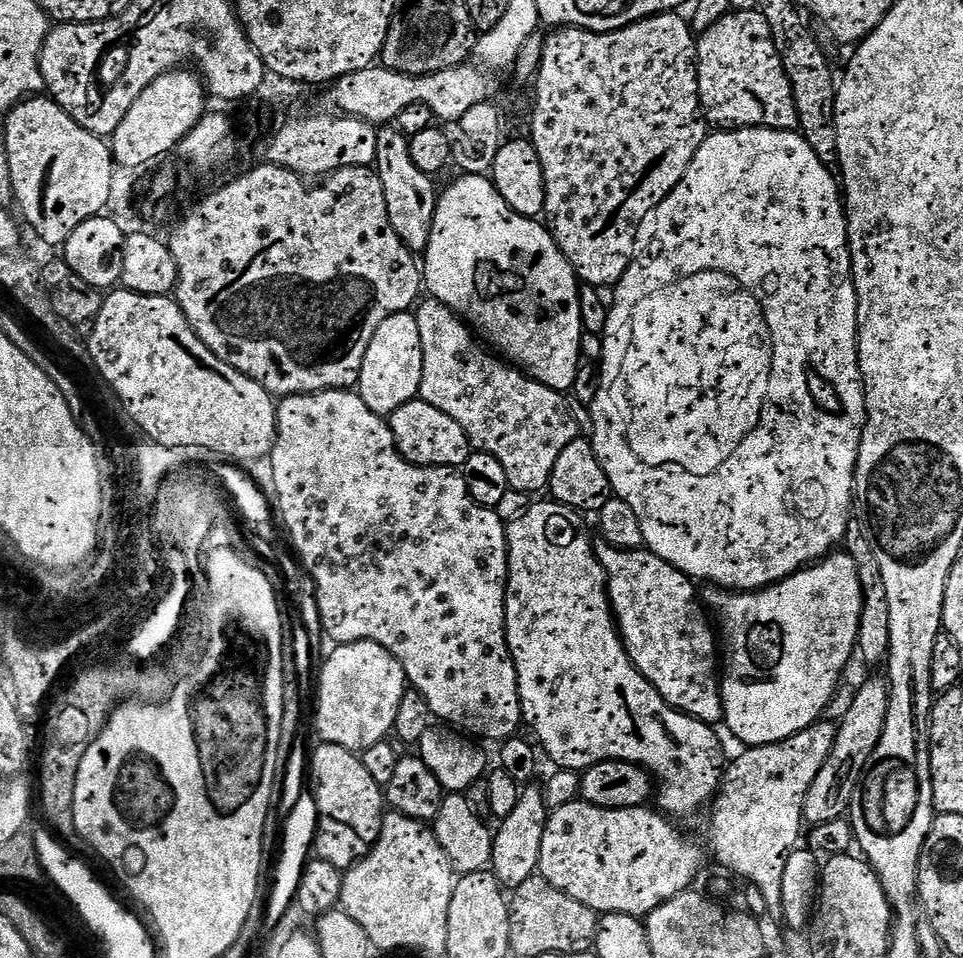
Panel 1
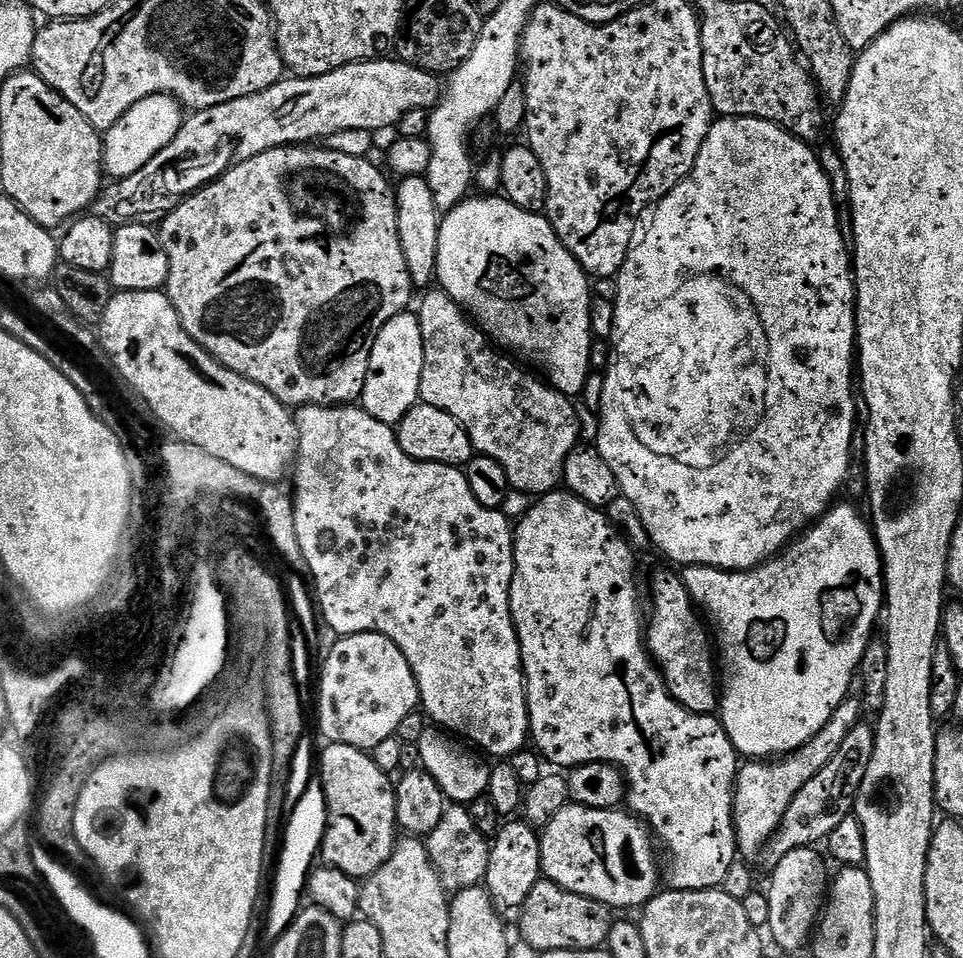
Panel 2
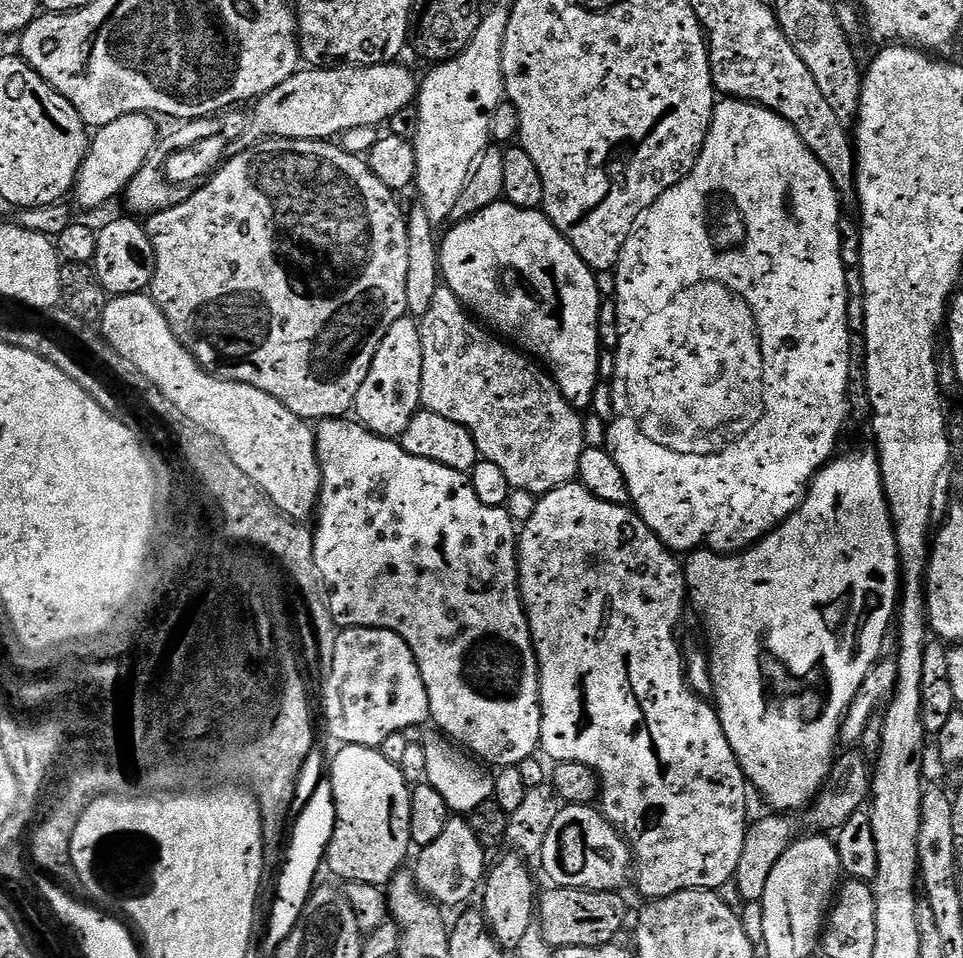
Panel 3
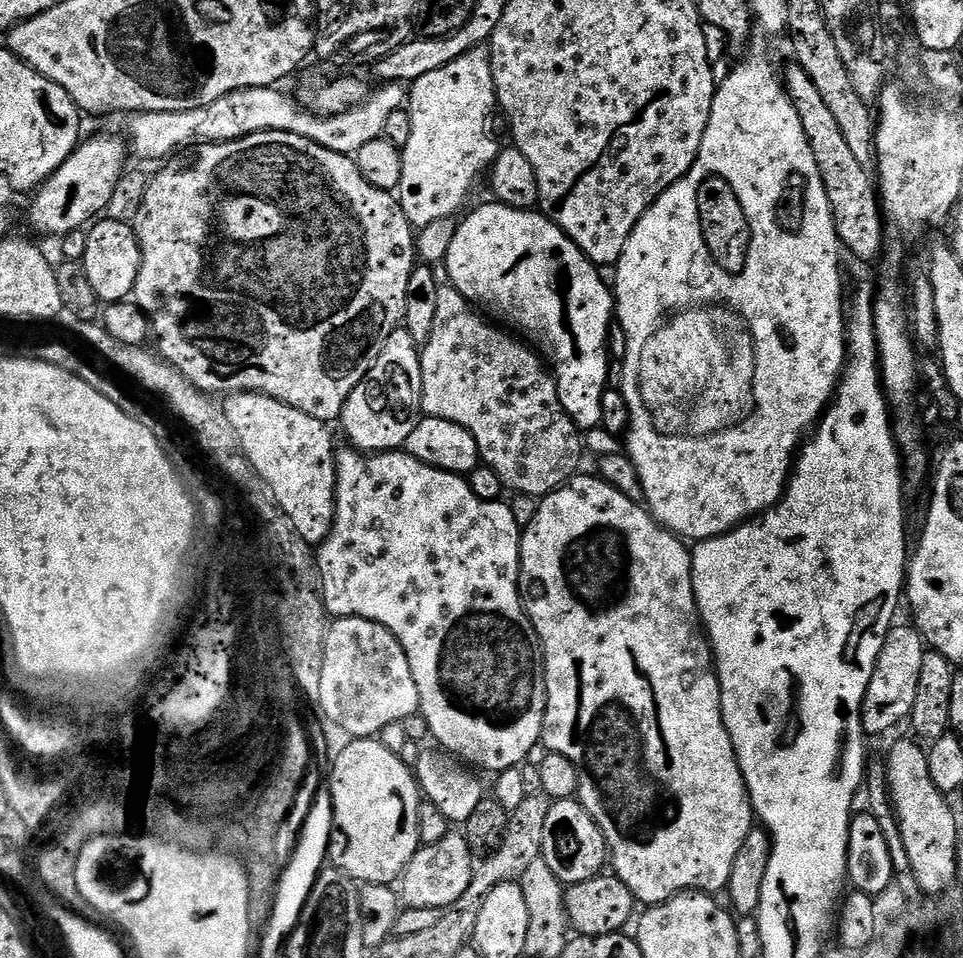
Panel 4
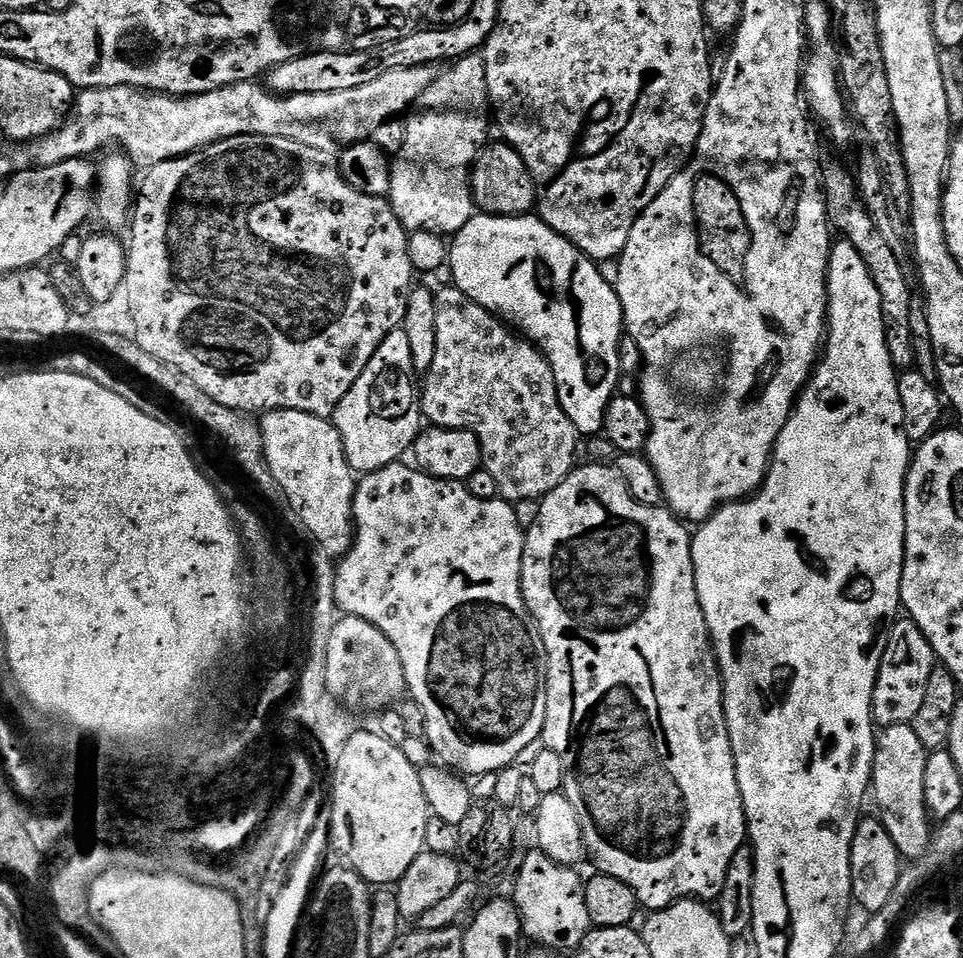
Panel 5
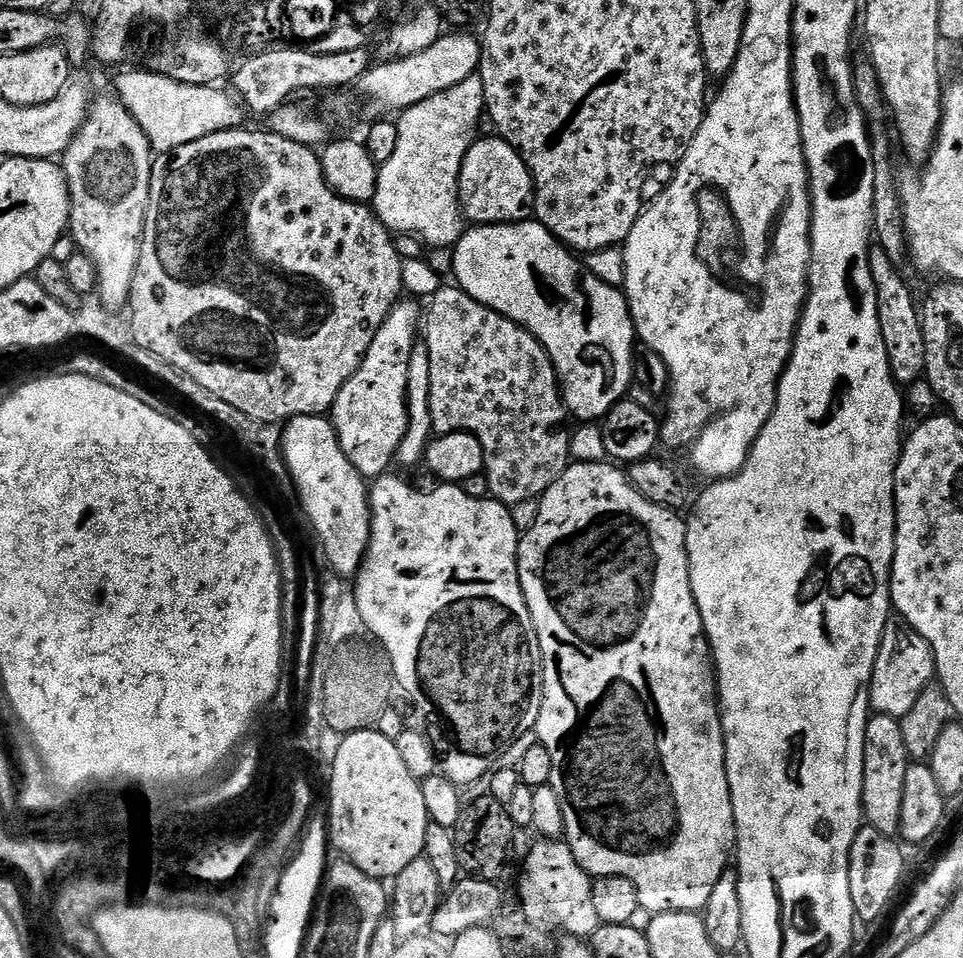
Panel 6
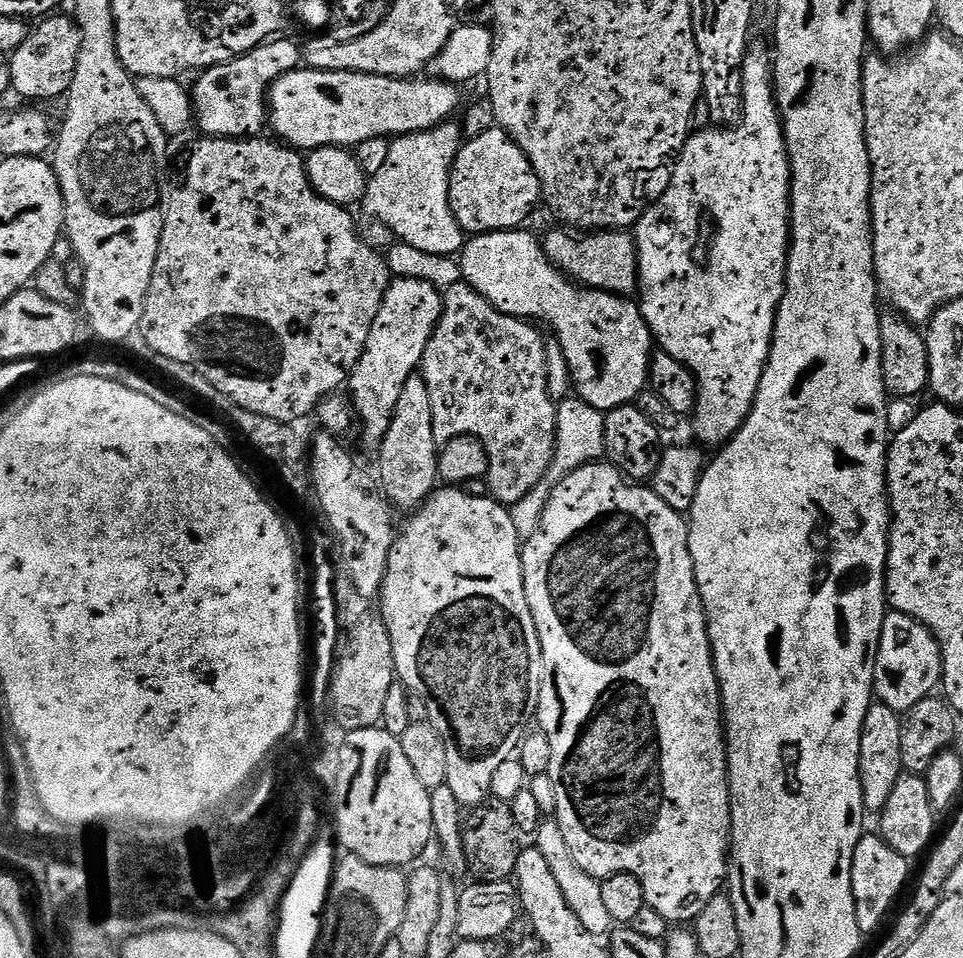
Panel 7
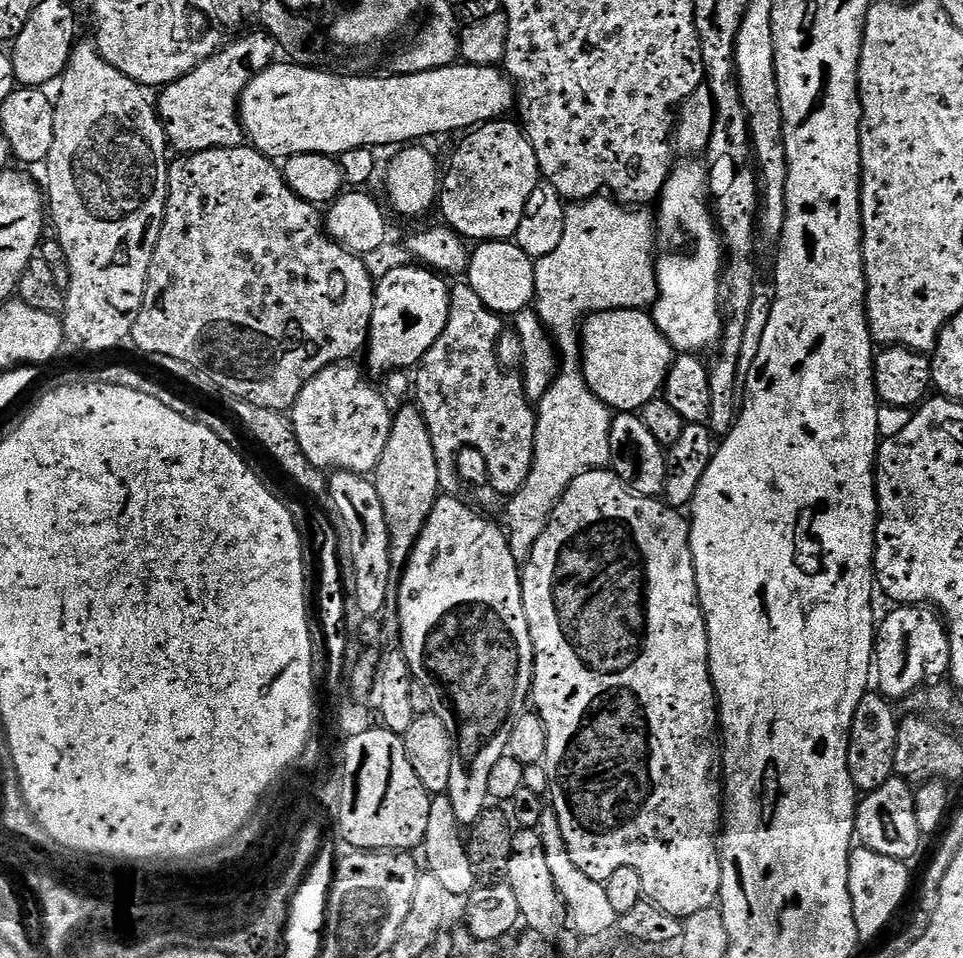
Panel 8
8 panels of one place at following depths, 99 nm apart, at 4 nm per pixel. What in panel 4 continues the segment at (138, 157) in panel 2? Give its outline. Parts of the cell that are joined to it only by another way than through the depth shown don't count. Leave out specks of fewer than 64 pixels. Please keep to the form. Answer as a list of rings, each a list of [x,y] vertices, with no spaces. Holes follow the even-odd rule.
[[[96,136],[87,140],[77,144],[64,165],[31,197],[32,209],[28,212],[28,220],[38,231],[63,238],[69,232],[91,225],[111,202],[124,172],[124,159],[130,156],[129,149],[121,137],[119,140],[116,136]]]

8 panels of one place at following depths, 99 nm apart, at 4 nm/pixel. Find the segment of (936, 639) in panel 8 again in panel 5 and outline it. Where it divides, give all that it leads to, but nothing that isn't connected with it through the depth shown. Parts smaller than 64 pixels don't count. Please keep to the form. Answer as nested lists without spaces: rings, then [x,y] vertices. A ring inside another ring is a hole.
[[[897,619],[887,629],[872,699],[872,719],[881,729],[911,724],[914,714],[918,714],[922,706],[922,698],[926,695],[926,681],[937,664],[930,642],[912,620]]]

